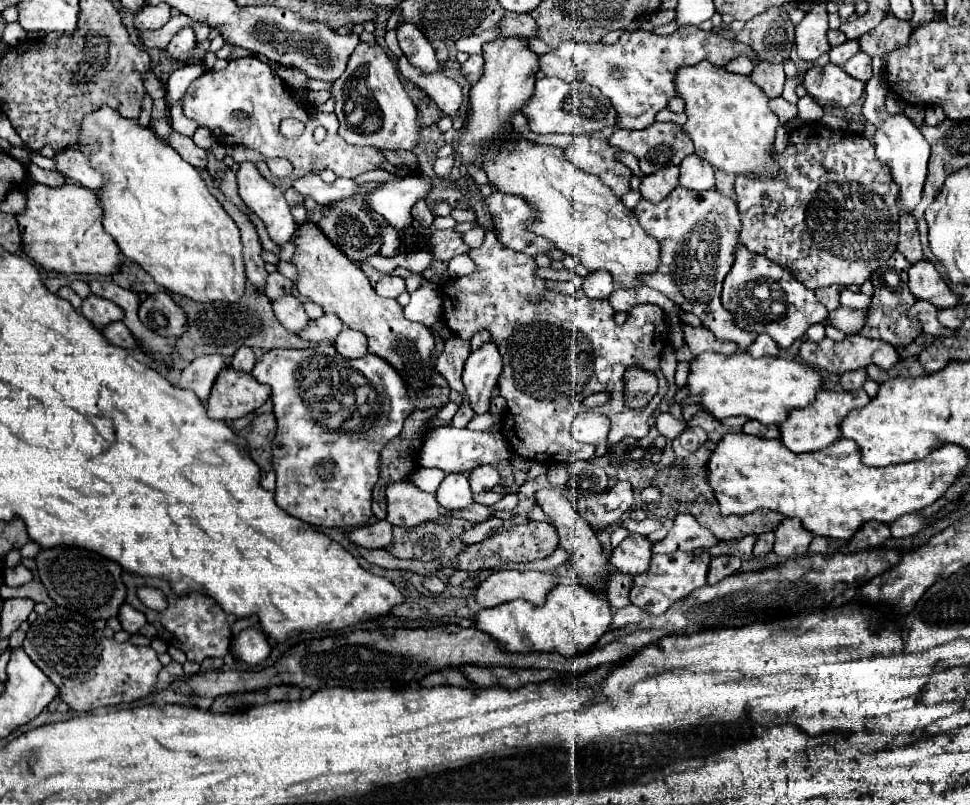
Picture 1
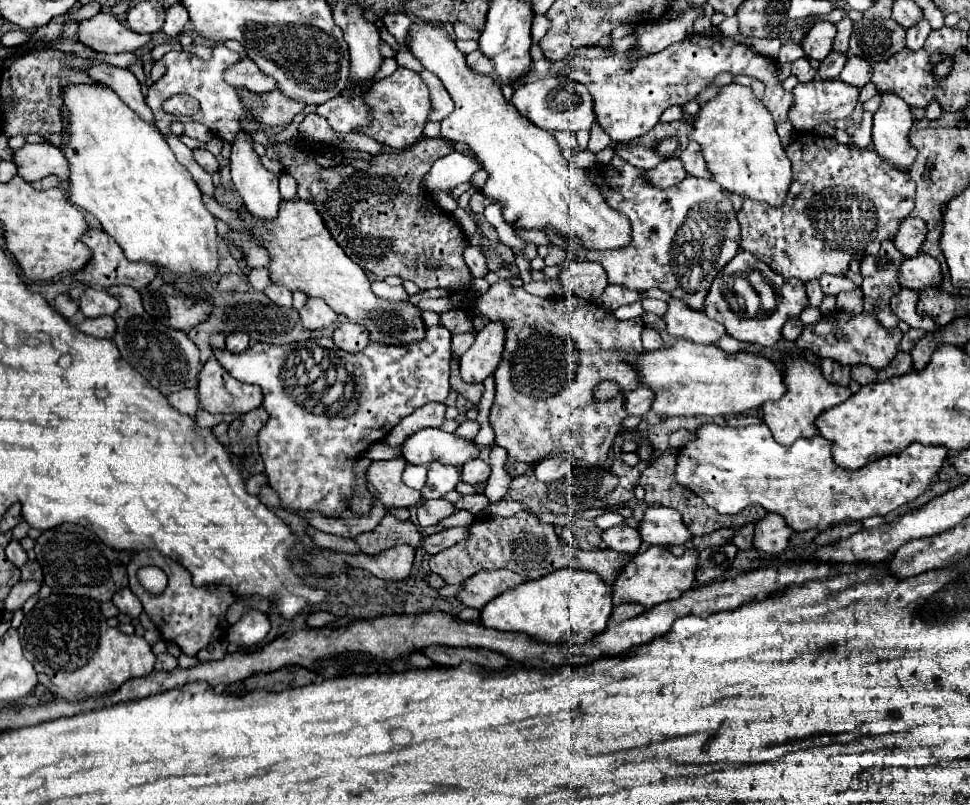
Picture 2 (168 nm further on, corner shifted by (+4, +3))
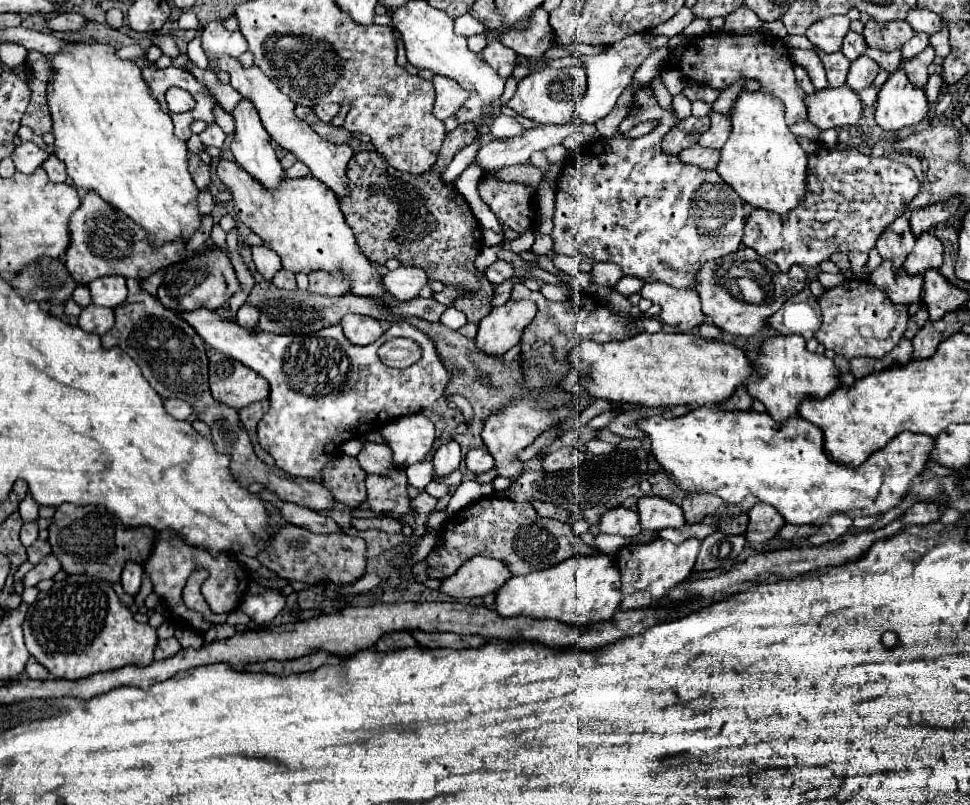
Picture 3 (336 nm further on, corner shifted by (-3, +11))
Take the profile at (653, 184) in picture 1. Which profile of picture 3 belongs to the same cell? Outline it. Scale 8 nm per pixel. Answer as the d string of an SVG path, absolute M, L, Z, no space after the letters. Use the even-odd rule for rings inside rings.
M694 144L694 146L686 148L686 150L682 150L678 156L682 158L682 162L696 164L700 168L716 168L716 164L720 160L720 150L704 148L700 144Z

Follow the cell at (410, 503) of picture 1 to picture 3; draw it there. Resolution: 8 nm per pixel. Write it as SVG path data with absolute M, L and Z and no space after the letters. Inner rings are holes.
M362 436L362 444L364 444L364 448L358 454L360 466L368 474L388 474L388 470L392 468L390 448L386 444L370 442L366 436Z

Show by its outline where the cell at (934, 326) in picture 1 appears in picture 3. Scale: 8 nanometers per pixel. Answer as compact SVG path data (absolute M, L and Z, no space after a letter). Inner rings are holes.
M884 260L870 274L870 282L876 288L882 288L882 292L886 292L890 296L890 300L894 300L894 304L914 304L922 296L924 276L922 274L910 276L904 270L894 272L892 270L892 262Z

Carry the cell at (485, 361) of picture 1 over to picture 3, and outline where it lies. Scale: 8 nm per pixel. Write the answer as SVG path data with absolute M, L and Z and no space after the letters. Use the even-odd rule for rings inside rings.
M508 300L502 306L492 308L492 312L480 322L476 334L478 350L502 356L522 338L526 324L536 316L536 304L530 300Z

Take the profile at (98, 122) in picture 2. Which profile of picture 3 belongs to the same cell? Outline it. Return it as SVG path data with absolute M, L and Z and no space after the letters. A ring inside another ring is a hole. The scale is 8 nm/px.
M70 42L70 46L66 46L62 52L58 54L50 54L46 56L46 60L52 66L52 78L48 82L48 90L46 90L46 98L48 98L48 106L50 106L50 116L52 116L52 134L54 134L54 154L66 164L68 176L72 178L76 188L84 188L84 190L96 190L106 202L114 204L116 208L120 208L122 212L126 212L126 216L130 216L136 224L140 224L144 230L148 230L150 238L154 238L154 244L162 244L168 240L176 240L178 236L190 238L198 228L200 228L200 218L202 214L196 208L196 196L198 196L198 188L192 182L192 176L188 172L188 162L186 162L186 142L178 140L174 136L174 126L172 126L172 118L170 114L166 114L158 100L152 96L148 84L144 82L140 68L136 62L132 60L122 60L116 56L116 48L108 46L104 42Z

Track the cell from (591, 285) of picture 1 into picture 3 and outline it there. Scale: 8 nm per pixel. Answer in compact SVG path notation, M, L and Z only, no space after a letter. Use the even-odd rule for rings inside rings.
M602 262L602 264L594 264L592 266L592 280L600 286L608 286L608 288L614 288L616 282L622 278L622 270L616 266L616 264L610 264L610 262Z

